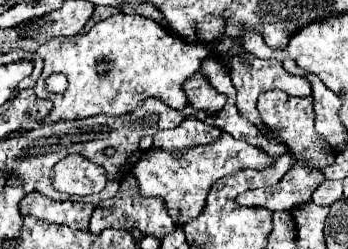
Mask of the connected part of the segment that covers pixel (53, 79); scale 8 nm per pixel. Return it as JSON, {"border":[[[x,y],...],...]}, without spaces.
{"border":[[[51,74],[47,80],[45,80],[45,90],[47,92],[53,92],[53,94],[61,94],[67,86],[67,78],[65,74]]]}

